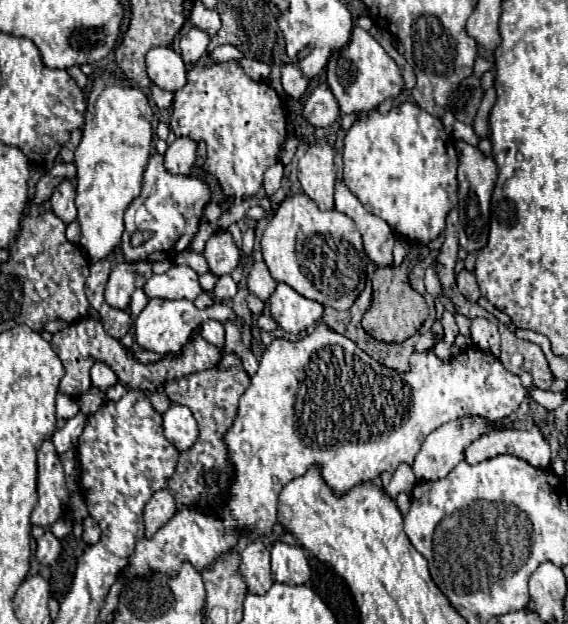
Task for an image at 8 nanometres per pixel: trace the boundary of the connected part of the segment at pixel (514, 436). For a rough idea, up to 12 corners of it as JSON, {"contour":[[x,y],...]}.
{"contour":[[494,429],[466,447],[476,465],[502,453],[538,469],[550,463],[550,447],[534,433]]}

